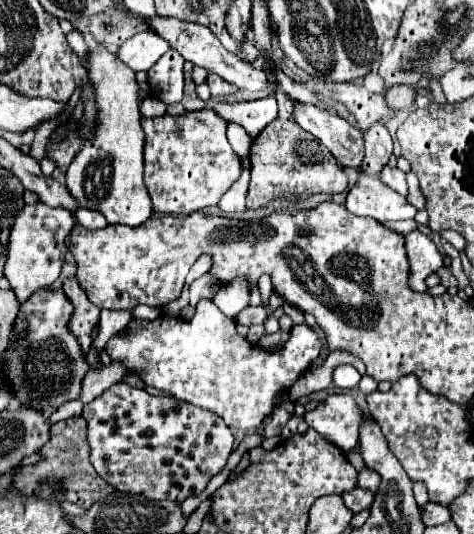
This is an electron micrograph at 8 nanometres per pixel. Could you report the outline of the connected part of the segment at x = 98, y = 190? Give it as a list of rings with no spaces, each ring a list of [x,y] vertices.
[[[97,47],[89,53],[89,83],[95,89],[97,95],[97,107],[99,107],[99,125],[95,129],[95,137],[83,143],[83,149],[75,155],[73,163],[67,169],[67,189],[77,199],[79,207],[99,211],[109,225],[121,223],[121,225],[141,225],[145,223],[151,213],[151,199],[143,185],[143,129],[141,129],[141,113],[137,105],[137,91],[139,85],[135,81],[135,73],[125,67],[115,53],[109,53],[105,47]]]

